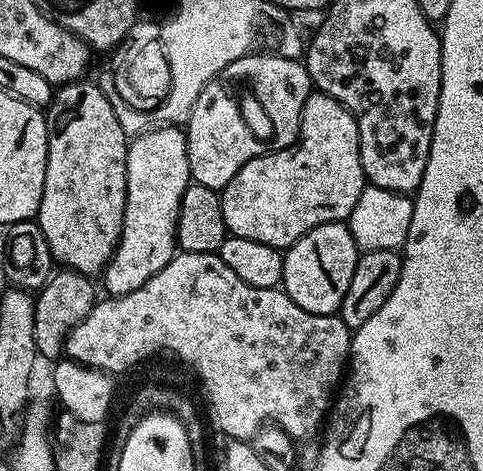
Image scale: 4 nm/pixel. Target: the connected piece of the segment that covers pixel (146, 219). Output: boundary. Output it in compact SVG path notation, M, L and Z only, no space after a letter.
M153 126L129 143L122 234L102 273L104 288L108 291L105 293L109 297L138 290L138 286L150 282L150 278L176 255L180 203L191 180L188 138L183 127Z

